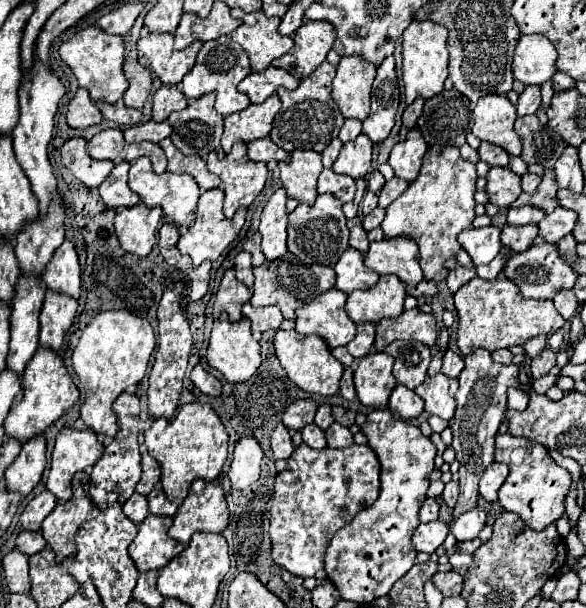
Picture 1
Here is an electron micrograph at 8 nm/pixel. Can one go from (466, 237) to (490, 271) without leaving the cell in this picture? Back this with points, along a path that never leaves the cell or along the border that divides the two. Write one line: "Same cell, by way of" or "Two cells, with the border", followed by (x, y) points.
Two cells, with the border (475, 266), (489, 264), (490, 262), (492, 262), (492, 260), (496, 258), (496, 256), (500, 253), (500, 250), (502, 249), (503, 245)

